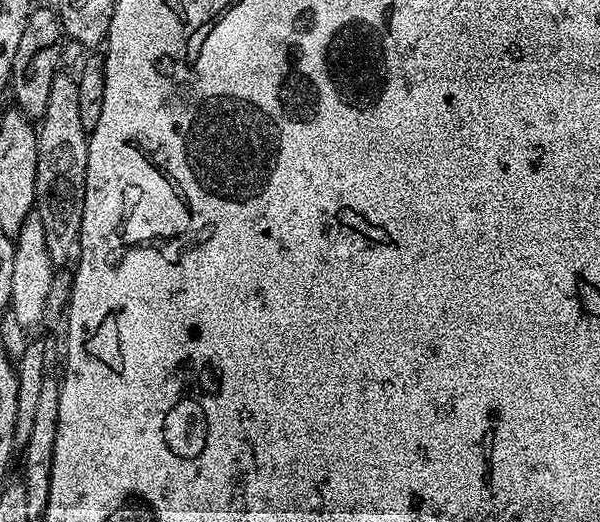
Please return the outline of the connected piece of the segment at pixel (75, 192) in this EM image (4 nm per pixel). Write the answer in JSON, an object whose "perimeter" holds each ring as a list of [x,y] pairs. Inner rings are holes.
{"perimeter":[[[56,73],[49,100],[39,120],[37,136],[35,212],[43,223],[48,254],[54,265],[65,263],[79,246],[85,203],[89,132],[80,123],[79,90],[70,74]]]}

